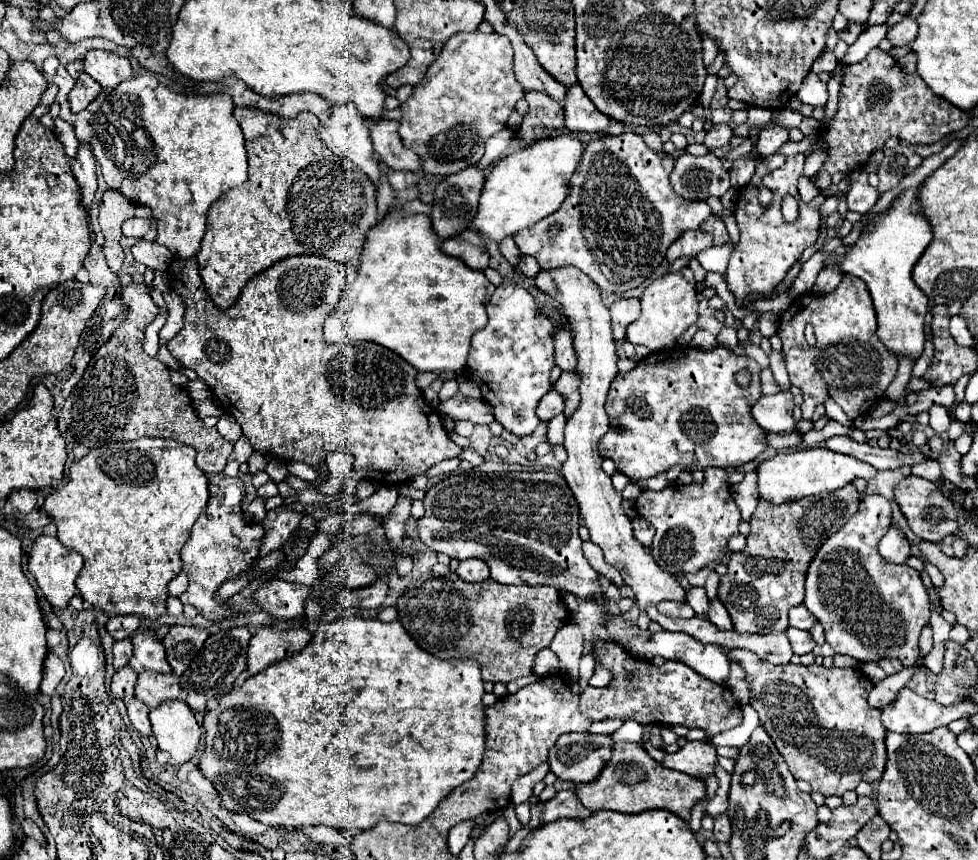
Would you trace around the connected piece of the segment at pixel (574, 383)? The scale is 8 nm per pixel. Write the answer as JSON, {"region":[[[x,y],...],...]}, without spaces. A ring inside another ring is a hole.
{"region":[[[563,371],[553,385],[553,389],[559,391],[565,399],[565,417],[569,417],[571,411],[575,411],[575,407],[579,405],[579,381],[579,371]]]}

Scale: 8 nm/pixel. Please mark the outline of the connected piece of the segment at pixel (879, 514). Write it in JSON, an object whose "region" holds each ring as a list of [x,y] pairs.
{"region":[[[865,495],[857,513],[811,559],[803,605],[823,625],[825,639],[835,653],[849,655],[857,661],[897,657],[903,667],[913,669],[921,661],[919,635],[929,623],[931,603],[915,569],[891,565],[877,553],[877,543],[889,531],[891,523],[889,501],[881,495]]]}

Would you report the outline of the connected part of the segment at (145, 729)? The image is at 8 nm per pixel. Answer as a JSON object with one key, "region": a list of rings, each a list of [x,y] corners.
{"region":[[[131,699],[127,703],[127,713],[129,713],[129,721],[133,723],[133,727],[143,737],[151,737],[151,721],[149,721],[149,709],[147,709],[147,705],[139,703],[139,699]]]}

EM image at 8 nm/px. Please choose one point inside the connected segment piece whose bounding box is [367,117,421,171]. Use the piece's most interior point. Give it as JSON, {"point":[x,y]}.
{"point":[386,141]}

